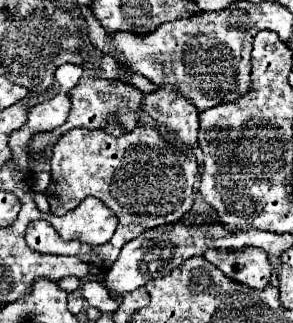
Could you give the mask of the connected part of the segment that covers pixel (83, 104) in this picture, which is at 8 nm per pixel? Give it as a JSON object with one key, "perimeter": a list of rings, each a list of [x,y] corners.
{"perimeter":[[[84,74],[80,78],[80,82],[70,90],[70,100],[72,100],[72,110],[70,110],[70,118],[68,122],[64,122],[60,128],[52,130],[52,132],[38,132],[30,138],[28,148],[30,150],[44,150],[46,146],[54,144],[54,140],[58,140],[60,136],[64,136],[66,132],[70,132],[72,128],[88,128],[88,130],[100,130],[104,128],[104,120],[112,114],[112,112],[120,112],[120,120],[124,120],[124,124],[128,124],[128,130],[138,126],[138,118],[140,118],[140,92],[134,90],[132,86],[122,84],[120,80],[102,80],[102,78],[92,78],[90,74]]]}

